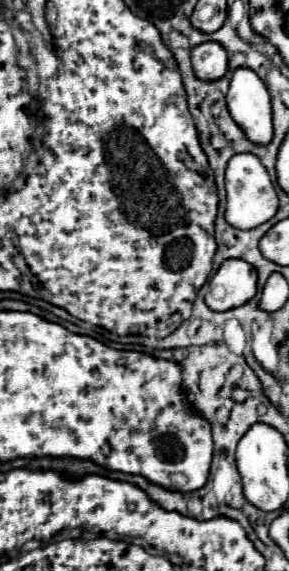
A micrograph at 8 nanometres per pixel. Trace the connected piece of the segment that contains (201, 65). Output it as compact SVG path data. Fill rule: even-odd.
M205 41L191 49L193 71L205 81L221 79L227 73L227 51L217 41Z

